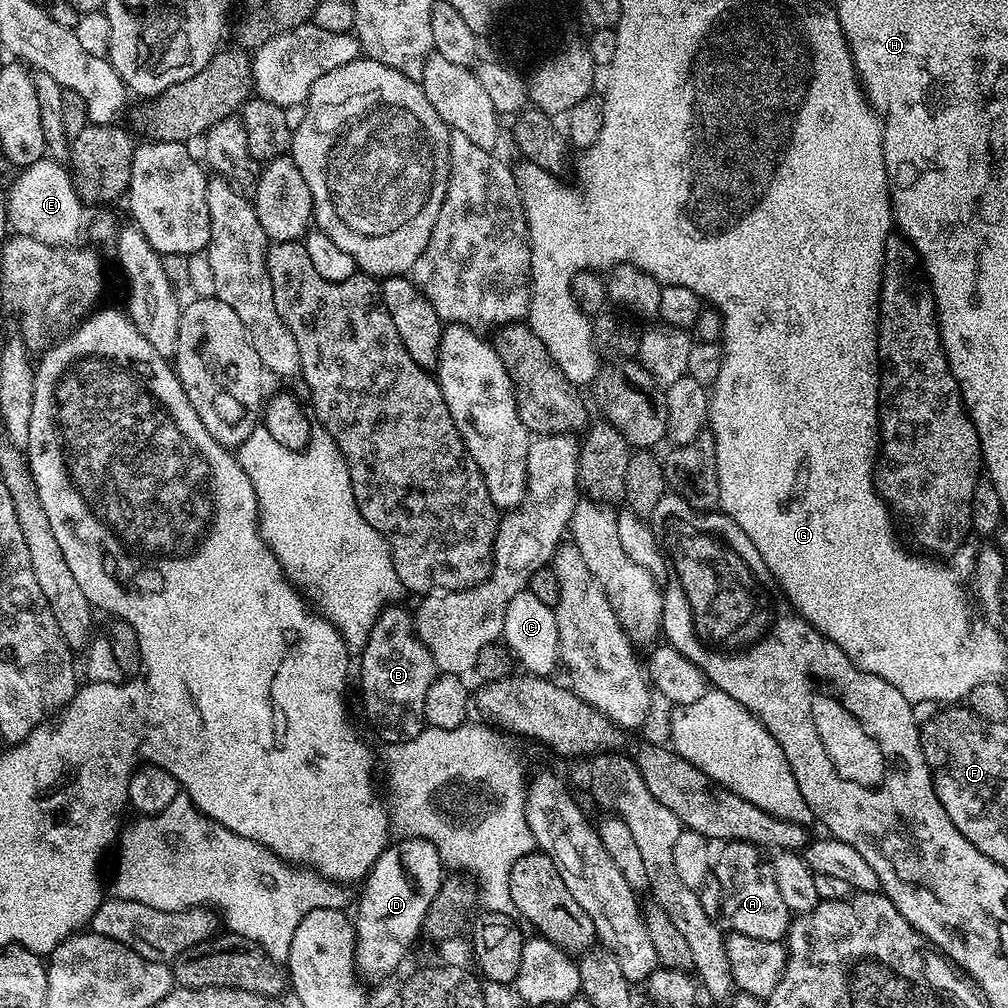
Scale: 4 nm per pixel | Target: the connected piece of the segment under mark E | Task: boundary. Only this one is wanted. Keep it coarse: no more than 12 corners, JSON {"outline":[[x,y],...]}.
{"outline":[[61,161],[19,173],[6,193],[13,233],[72,246],[85,201]]}

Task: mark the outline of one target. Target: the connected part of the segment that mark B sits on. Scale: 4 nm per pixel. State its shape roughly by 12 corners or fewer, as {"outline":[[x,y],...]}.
{"outline":[[385,607],[360,656],[372,728],[395,746],[426,725],[436,657],[411,611]]}

